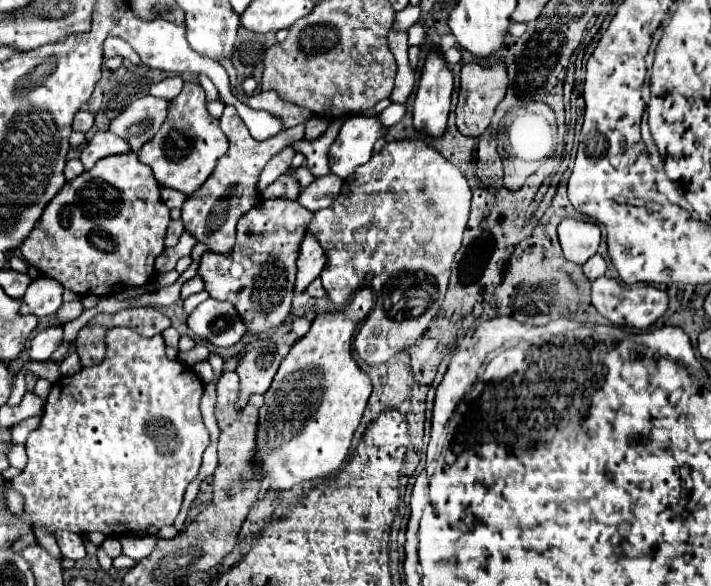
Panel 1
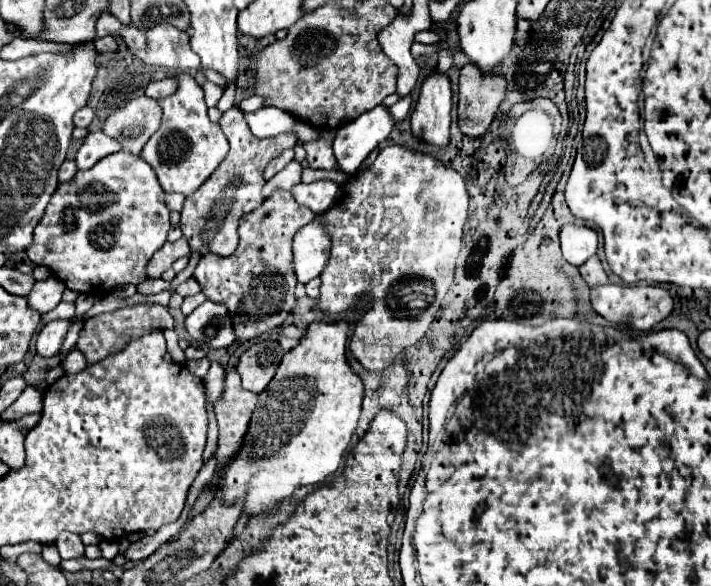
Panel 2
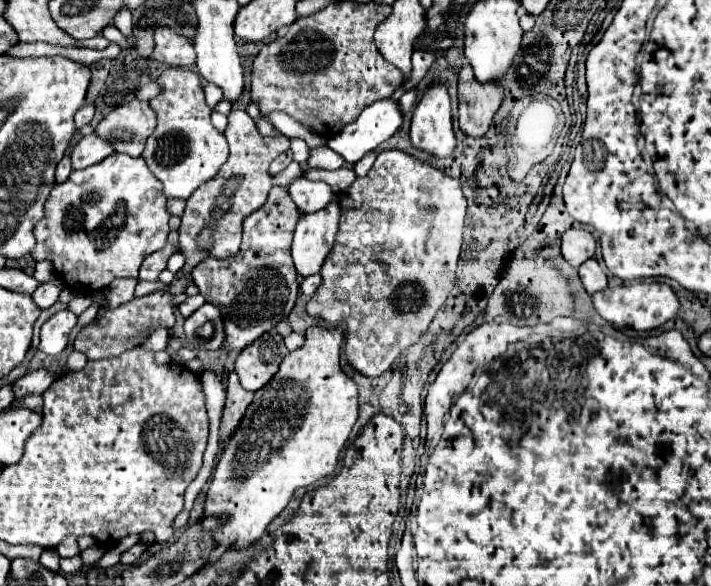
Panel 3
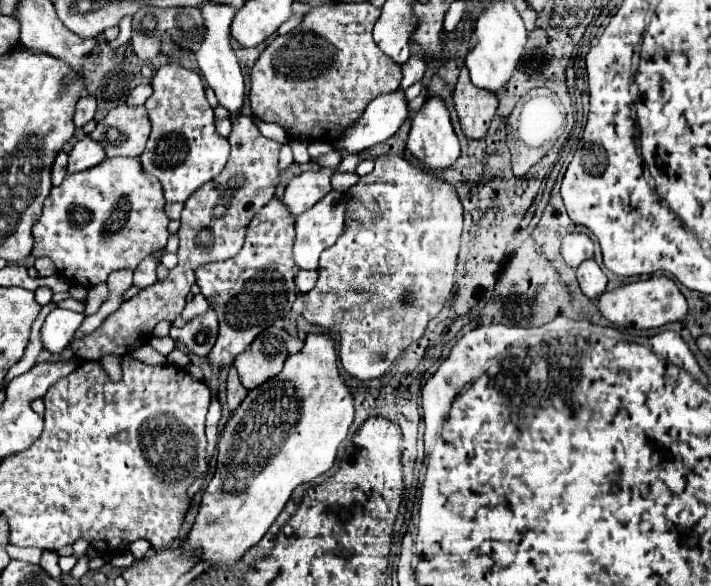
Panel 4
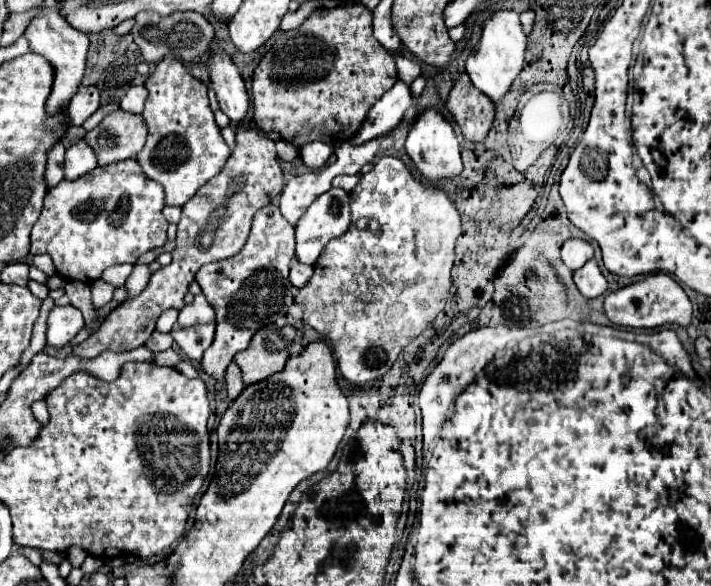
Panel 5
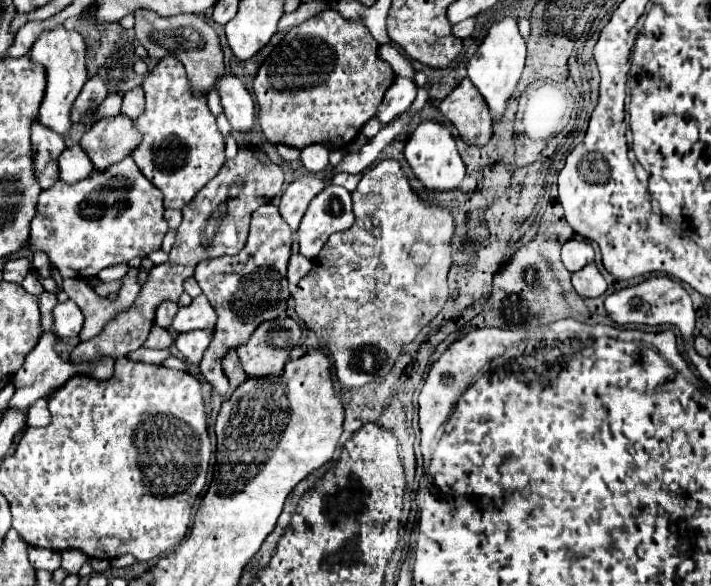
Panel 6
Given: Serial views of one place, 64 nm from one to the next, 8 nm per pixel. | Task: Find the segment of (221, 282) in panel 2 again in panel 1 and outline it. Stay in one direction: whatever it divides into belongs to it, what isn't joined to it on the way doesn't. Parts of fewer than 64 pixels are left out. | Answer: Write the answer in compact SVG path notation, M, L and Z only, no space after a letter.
M262 200L256 208L240 216L236 246L232 252L202 254L198 276L204 280L204 290L214 300L230 302L244 320L248 332L260 334L270 328L278 328L286 320L294 296L298 246L312 214L314 212L308 212L296 200Z

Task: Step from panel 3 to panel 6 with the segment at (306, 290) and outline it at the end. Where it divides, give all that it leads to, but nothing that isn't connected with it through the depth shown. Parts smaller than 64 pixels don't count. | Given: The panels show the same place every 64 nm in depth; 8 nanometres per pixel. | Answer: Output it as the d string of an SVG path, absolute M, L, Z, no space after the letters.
M292 254L292 256L290 256L290 262L288 262L288 282L290 282L290 284L298 284L298 280L308 274L310 266L312 266L312 264L310 264L310 260L308 260L306 256Z

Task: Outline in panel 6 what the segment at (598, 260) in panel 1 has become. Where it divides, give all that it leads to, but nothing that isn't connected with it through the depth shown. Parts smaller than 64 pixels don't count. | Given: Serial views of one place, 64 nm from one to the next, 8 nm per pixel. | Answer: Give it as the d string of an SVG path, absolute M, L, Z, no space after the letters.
M588 264L582 270L574 272L572 284L582 298L596 298L606 292L606 280L600 274L600 270L596 268L596 264Z

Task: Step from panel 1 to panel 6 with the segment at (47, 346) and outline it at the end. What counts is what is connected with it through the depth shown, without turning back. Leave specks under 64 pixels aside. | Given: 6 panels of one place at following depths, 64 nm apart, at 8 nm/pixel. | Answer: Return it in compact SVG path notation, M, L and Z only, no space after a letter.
M66 300L62 304L56 304L54 308L54 334L58 338L74 338L82 330L84 316L76 302Z

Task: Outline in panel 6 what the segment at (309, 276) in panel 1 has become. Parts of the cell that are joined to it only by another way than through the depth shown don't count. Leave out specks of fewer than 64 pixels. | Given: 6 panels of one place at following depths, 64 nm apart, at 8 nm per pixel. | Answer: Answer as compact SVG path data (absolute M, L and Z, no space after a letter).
M326 186L324 192L316 194L300 222L298 242L300 254L316 258L330 234L348 230L356 222L352 212L350 192L342 186Z

